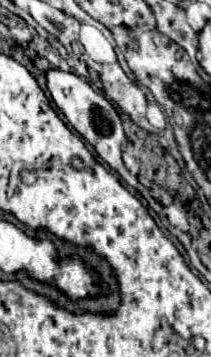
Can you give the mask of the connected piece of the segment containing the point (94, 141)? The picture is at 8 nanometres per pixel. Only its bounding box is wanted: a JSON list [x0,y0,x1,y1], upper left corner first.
[47,70,139,188]

